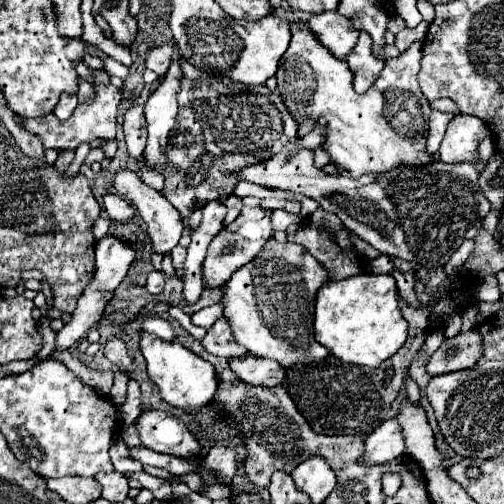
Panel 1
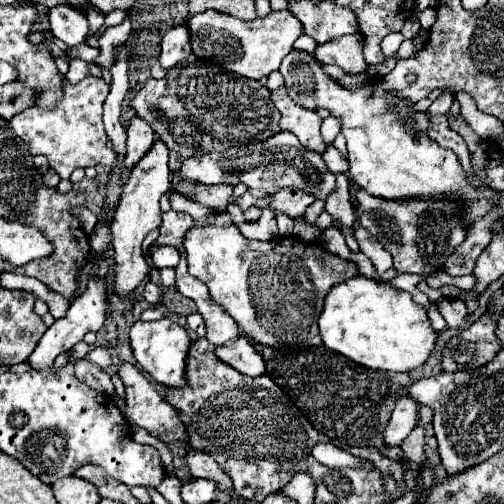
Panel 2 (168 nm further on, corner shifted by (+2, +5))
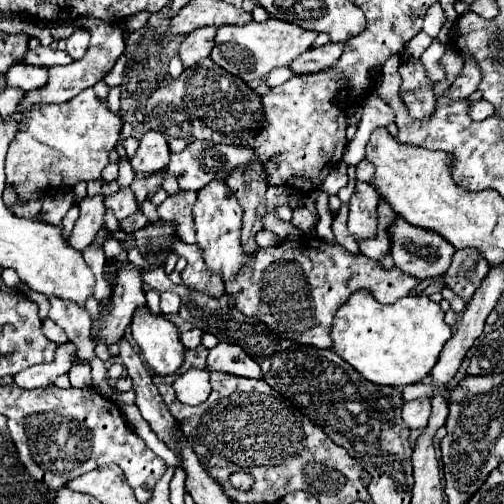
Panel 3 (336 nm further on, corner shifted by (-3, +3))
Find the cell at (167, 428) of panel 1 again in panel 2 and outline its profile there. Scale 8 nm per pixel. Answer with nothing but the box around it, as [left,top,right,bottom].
[185,447,235,495]

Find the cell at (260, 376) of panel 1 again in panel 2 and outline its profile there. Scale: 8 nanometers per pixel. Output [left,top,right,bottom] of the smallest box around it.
[215,337,265,377]

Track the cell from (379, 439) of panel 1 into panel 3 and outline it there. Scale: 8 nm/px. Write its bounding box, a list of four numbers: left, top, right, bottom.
[402,399,430,431]

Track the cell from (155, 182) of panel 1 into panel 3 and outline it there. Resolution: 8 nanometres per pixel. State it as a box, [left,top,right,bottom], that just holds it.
[256,229,280,247]

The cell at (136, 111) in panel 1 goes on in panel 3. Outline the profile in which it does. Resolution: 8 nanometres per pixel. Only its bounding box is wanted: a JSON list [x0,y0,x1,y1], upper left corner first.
[130,131,170,173]

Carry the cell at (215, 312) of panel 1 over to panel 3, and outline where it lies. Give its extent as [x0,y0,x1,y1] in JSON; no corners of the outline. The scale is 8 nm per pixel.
[180,329,202,349]

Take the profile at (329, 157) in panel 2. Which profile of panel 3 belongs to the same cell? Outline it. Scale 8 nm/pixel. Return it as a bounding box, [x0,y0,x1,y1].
[348,183,380,239]

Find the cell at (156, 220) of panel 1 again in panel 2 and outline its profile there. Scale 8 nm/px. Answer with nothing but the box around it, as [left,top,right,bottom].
[10,75,117,179]

